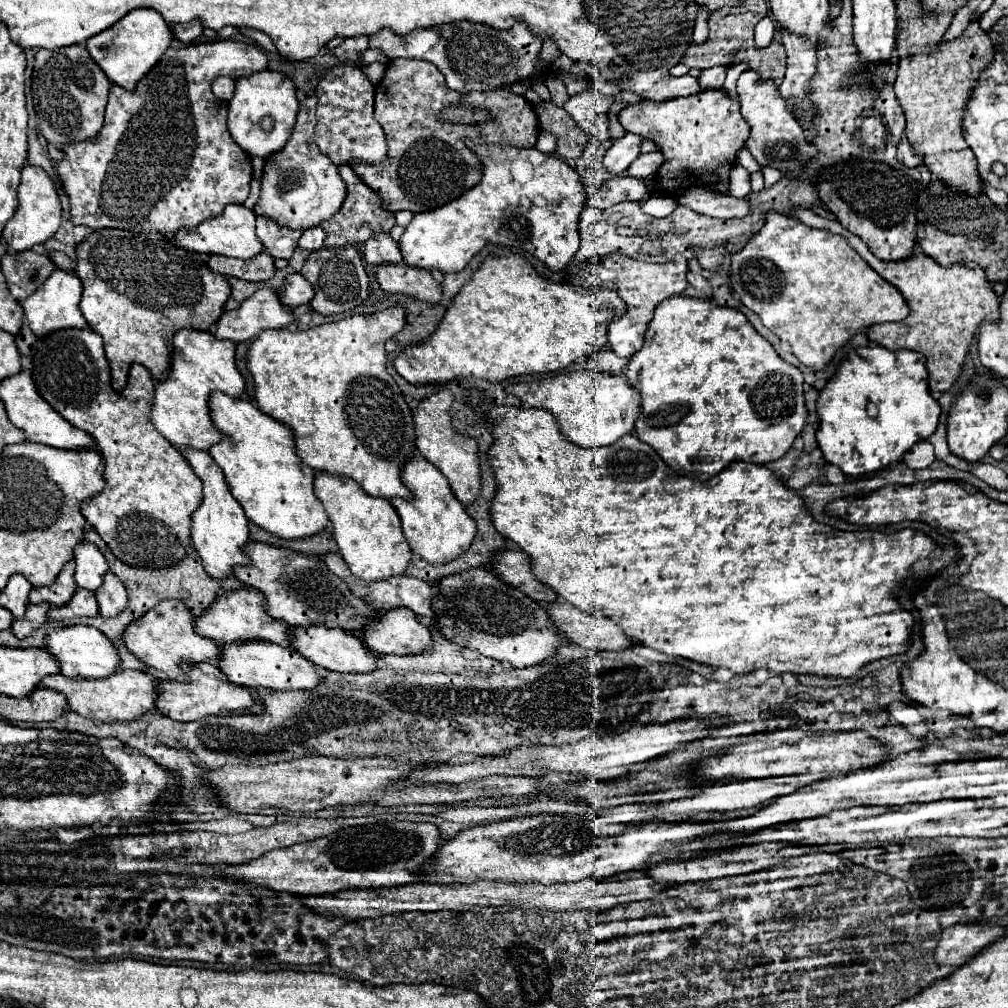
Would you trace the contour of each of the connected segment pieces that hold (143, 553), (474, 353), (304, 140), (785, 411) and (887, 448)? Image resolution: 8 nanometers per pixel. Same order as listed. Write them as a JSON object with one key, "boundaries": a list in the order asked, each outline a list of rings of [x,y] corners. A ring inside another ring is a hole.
{"boundaries":[[[[62,329],[62,331],[50,333],[48,337],[38,339],[36,347],[38,347],[38,353],[36,353],[36,359],[34,359],[34,381],[36,381],[36,385],[38,385],[40,395],[42,395],[66,421],[70,421],[74,427],[78,427],[78,429],[82,429],[82,431],[94,435],[94,439],[96,439],[96,443],[98,443],[98,451],[100,451],[100,455],[102,455],[102,459],[104,459],[104,465],[106,465],[106,469],[104,469],[104,473],[106,473],[106,487],[104,487],[104,491],[102,491],[100,495],[96,495],[96,497],[92,497],[92,499],[88,499],[88,501],[82,503],[82,515],[84,515],[86,521],[98,531],[98,535],[106,541],[106,545],[110,547],[110,551],[112,551],[122,563],[126,563],[126,565],[130,565],[130,567],[146,567],[146,569],[152,569],[152,567],[156,567],[156,569],[166,569],[166,567],[176,565],[178,561],[182,561],[182,559],[188,555],[188,547],[192,545],[192,539],[190,539],[190,517],[192,517],[192,513],[194,513],[194,511],[200,507],[200,503],[202,503],[202,481],[200,481],[198,475],[192,471],[192,467],[190,467],[190,463],[184,459],[184,455],[182,455],[170,441],[166,441],[166,439],[154,429],[154,423],[150,421],[150,405],[154,403],[154,381],[152,381],[148,369],[142,367],[142,365],[132,365],[132,369],[130,369],[130,379],[128,379],[126,389],[124,389],[122,393],[116,393],[116,391],[112,389],[112,385],[110,385],[110,365],[108,365],[108,361],[106,361],[102,337],[98,337],[98,333],[94,333],[94,331],[90,331],[90,329]]],[[[510,253],[506,257],[488,257],[454,297],[438,329],[422,345],[402,351],[394,359],[394,367],[412,385],[448,383],[458,377],[478,377],[498,383],[518,375],[552,373],[564,369],[578,357],[590,357],[594,351],[602,351],[608,343],[606,333],[610,323],[622,317],[624,311],[626,303],[616,289],[584,289],[578,285],[554,283],[540,275],[522,255]]],[[[312,95],[302,103],[292,137],[288,139],[284,149],[266,159],[262,175],[262,193],[252,209],[258,217],[272,219],[278,225],[290,229],[308,229],[320,225],[324,219],[330,219],[340,209],[346,197],[346,185],[338,175],[338,165],[334,165],[326,155],[320,153],[314,141],[314,127],[316,97]]],[[[678,295],[678,297],[670,297],[670,299],[662,301],[656,307],[654,319],[648,325],[644,345],[628,359],[626,379],[628,379],[630,385],[634,385],[634,389],[640,391],[640,399],[642,399],[642,403],[640,403],[642,419],[638,419],[636,427],[634,427],[636,437],[640,441],[648,443],[664,459],[664,463],[672,471],[676,471],[680,475],[686,475],[686,477],[694,477],[694,479],[706,481],[708,477],[714,477],[716,473],[720,473],[732,461],[746,461],[746,463],[760,463],[760,465],[776,461],[776,459],[784,457],[792,449],[796,437],[800,435],[800,431],[806,425],[806,415],[808,413],[806,413],[806,405],[804,405],[804,393],[802,393],[804,379],[802,379],[800,369],[796,369],[794,365],[788,365],[774,351],[774,347],[762,335],[758,335],[758,331],[754,331],[754,327],[746,321],[746,317],[740,311],[734,311],[730,307],[714,305],[710,299],[694,299],[694,297]]],[[[860,347],[848,353],[836,375],[820,391],[816,401],[816,439],[826,463],[858,477],[902,461],[918,443],[938,427],[940,405],[930,395],[928,371],[916,351],[888,351],[884,347]]]]}

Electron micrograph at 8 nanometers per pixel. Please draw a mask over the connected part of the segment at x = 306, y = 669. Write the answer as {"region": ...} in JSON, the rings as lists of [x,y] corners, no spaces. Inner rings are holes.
{"region":[[[244,641],[234,645],[222,645],[222,659],[218,665],[232,683],[252,689],[268,687],[274,691],[310,691],[324,681],[324,677],[316,673],[312,661],[308,661],[296,651],[288,651],[286,647],[266,641]]]}

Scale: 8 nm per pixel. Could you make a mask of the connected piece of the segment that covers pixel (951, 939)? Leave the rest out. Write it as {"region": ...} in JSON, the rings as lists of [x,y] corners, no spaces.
{"region":[[[956,923],[948,929],[942,929],[942,933],[938,935],[934,959],[938,965],[958,967],[1002,935],[1004,927],[998,925],[992,927],[980,923]]]}

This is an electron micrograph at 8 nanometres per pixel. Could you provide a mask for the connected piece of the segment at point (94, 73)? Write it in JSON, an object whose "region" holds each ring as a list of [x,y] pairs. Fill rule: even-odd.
{"region":[[[84,45],[60,47],[54,51],[38,49],[32,73],[32,95],[40,133],[50,145],[64,149],[66,145],[94,139],[104,125],[108,93],[110,81],[86,53]]]}

